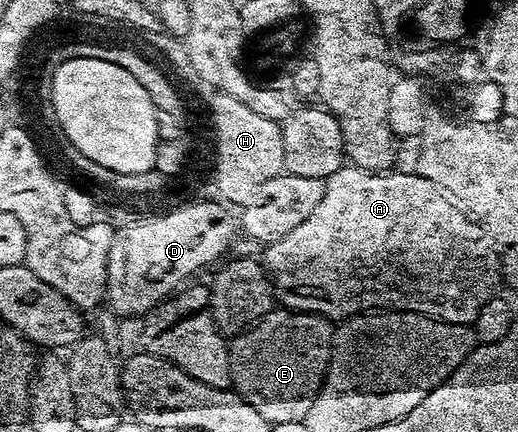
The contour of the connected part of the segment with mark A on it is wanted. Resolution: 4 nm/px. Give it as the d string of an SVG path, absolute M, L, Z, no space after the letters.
M346 163L331 177L325 178L324 199L320 199L312 215L308 215L308 219L304 219L304 223L299 223L293 231L288 231L288 235L277 238L265 246L264 268L273 284L279 306L295 313L313 313L327 319L350 319L367 311L397 311L418 313L421 317L432 317L435 321L447 321L457 325L470 325L476 319L476 315L480 315L480 307L484 307L484 303L488 303L490 298L495 296L497 289L494 288L500 285L498 258L490 244L490 238L482 232L481 225L437 185L424 179L416 171L398 172L370 173L366 169L357 169L355 165Z

